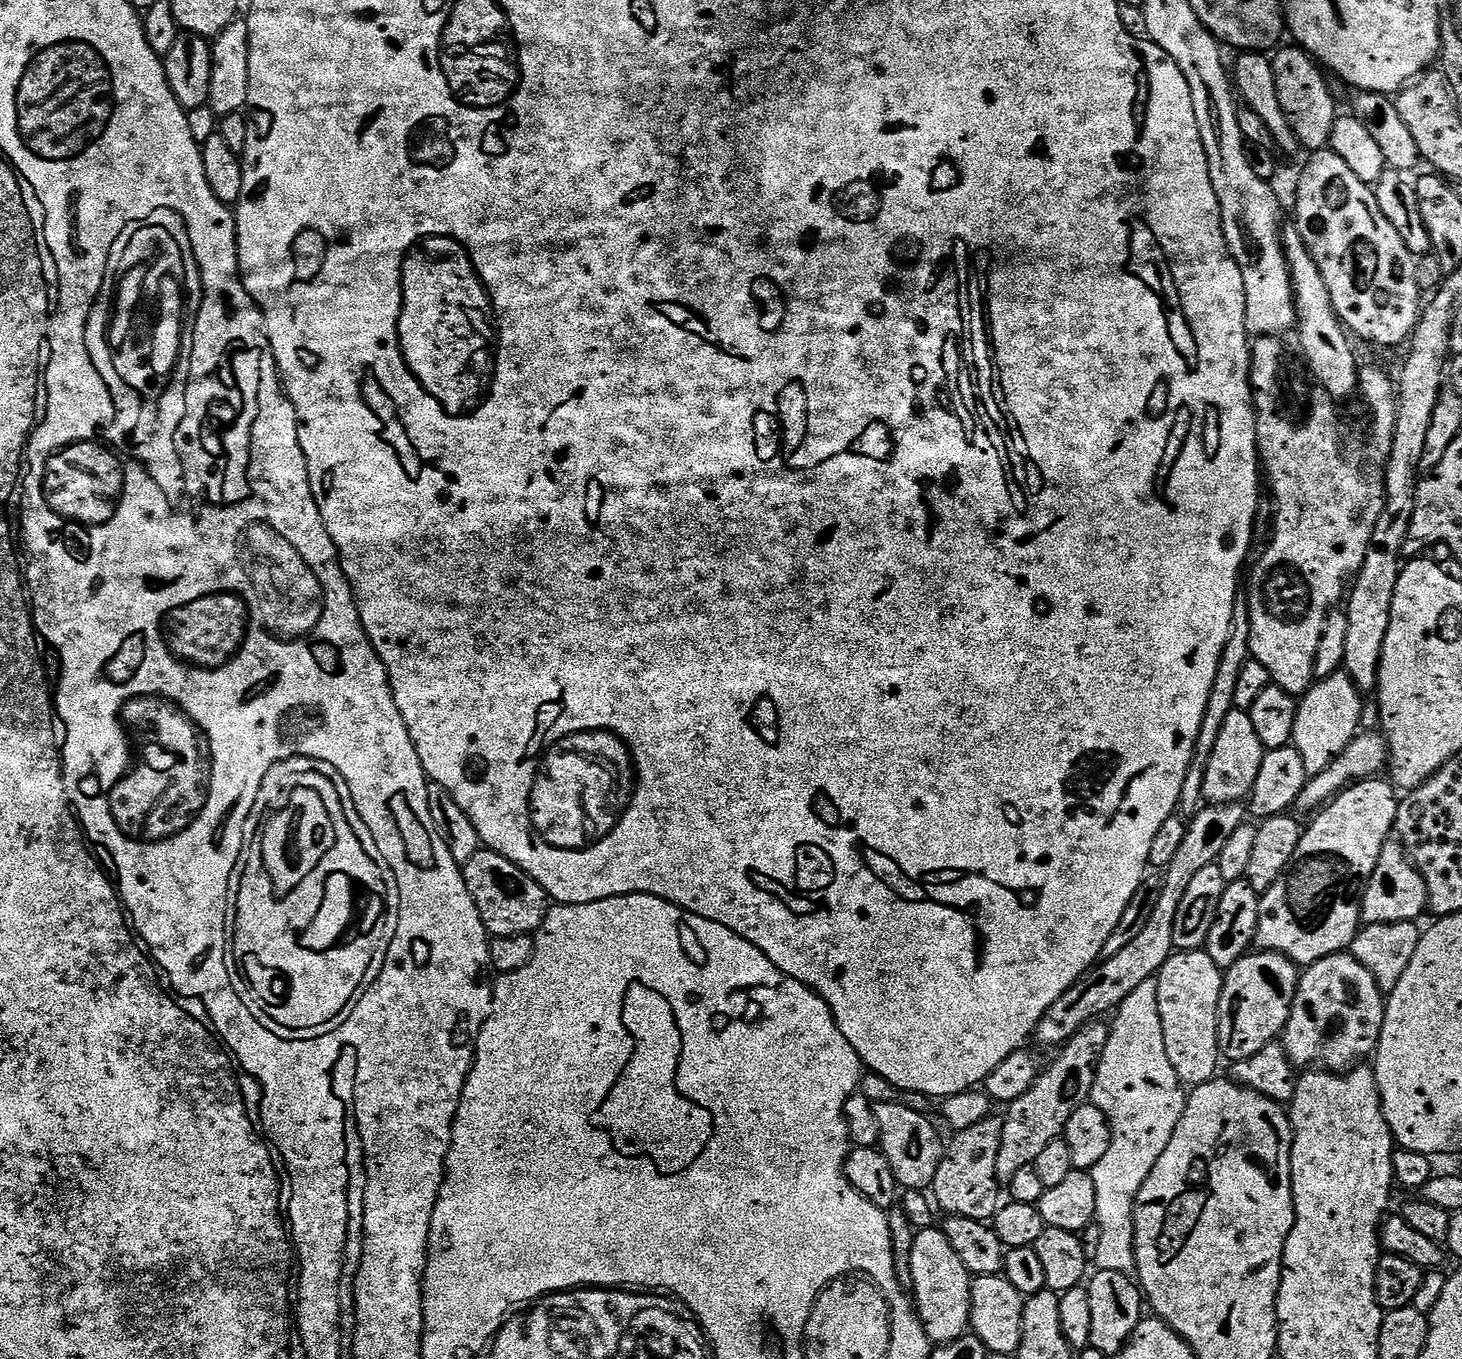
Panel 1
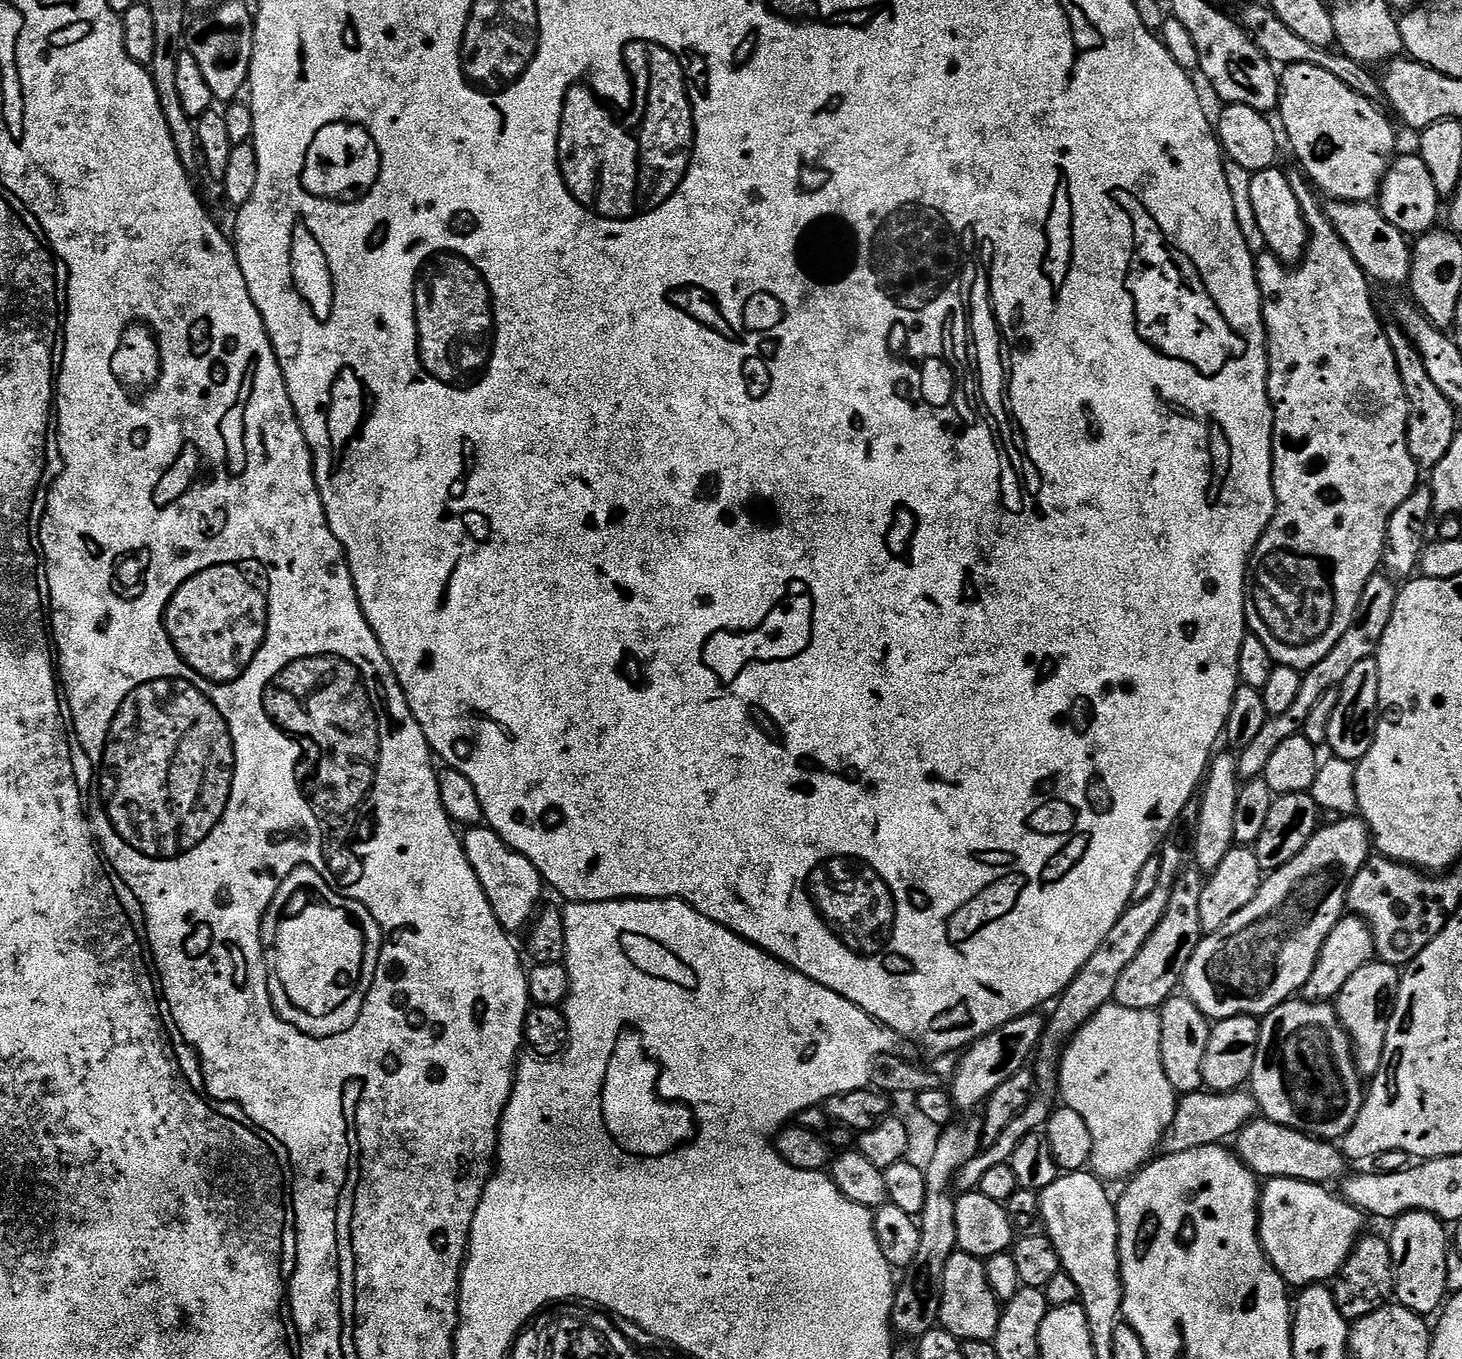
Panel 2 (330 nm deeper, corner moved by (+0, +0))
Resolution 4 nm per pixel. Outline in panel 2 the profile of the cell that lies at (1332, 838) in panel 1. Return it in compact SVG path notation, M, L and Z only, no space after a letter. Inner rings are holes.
M1333 820L1333 824L1317 828L1286 866L1267 873L1254 899L1222 930L1207 933L1194 950L1184 971L1182 992L1209 1021L1235 1016L1263 1018L1306 986L1330 930L1345 915L1350 882L1373 847L1363 820Z

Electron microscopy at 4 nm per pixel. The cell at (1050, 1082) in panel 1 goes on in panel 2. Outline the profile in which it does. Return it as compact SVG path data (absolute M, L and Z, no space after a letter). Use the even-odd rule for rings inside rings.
M1188 866L1174 882L1170 902L1157 929L1147 938L1138 956L1122 970L1118 986L1114 986L1112 998L1118 1006L1126 1006L1126 1010L1159 1010L1181 987L1186 966L1202 939L1200 904L1204 881L1199 868Z

